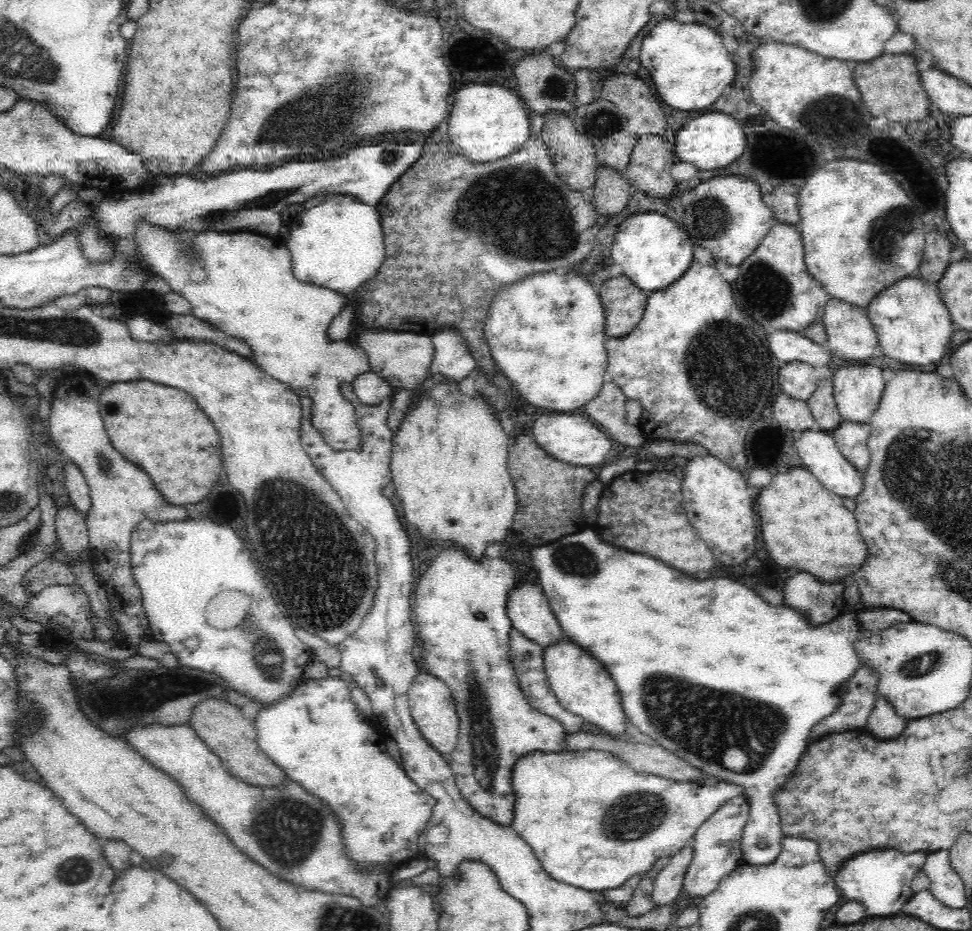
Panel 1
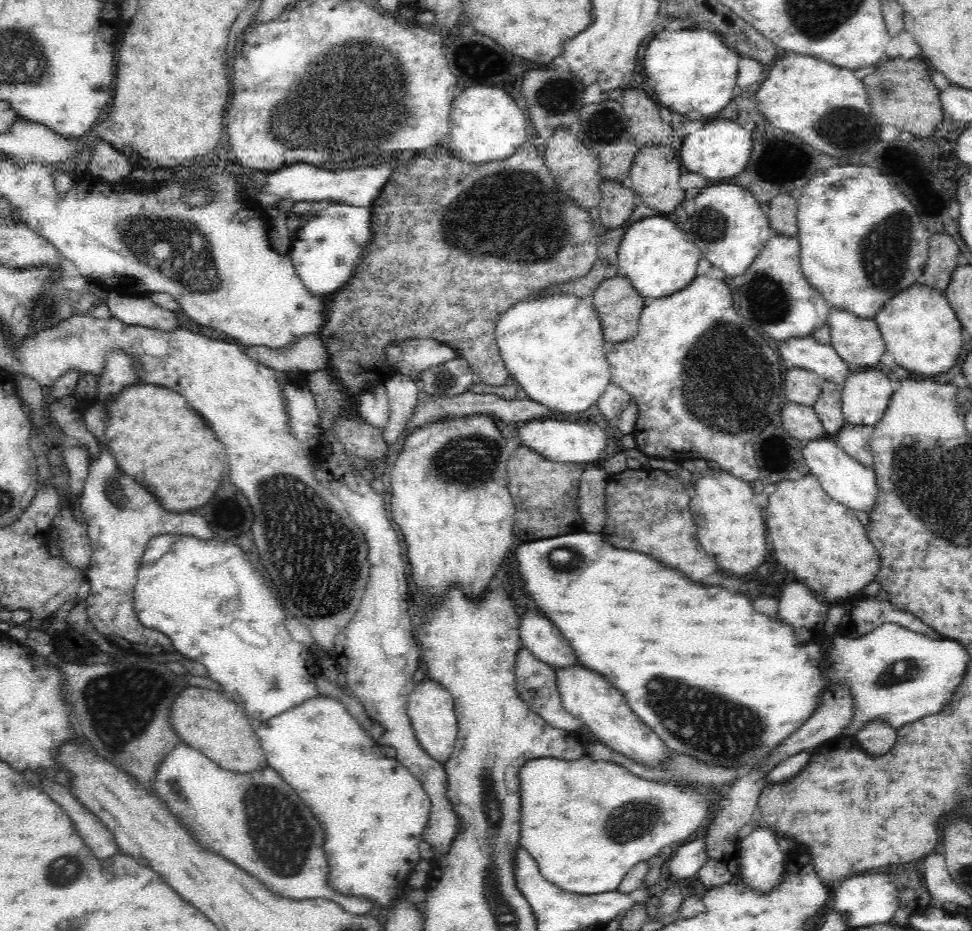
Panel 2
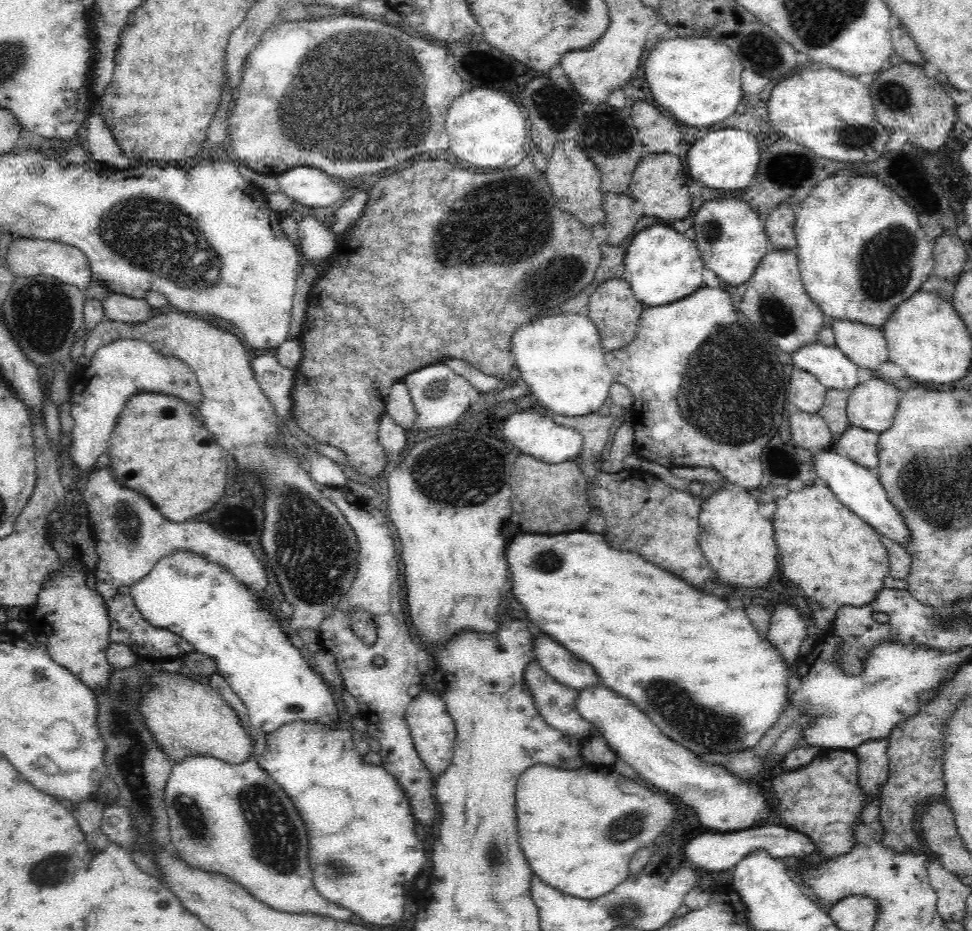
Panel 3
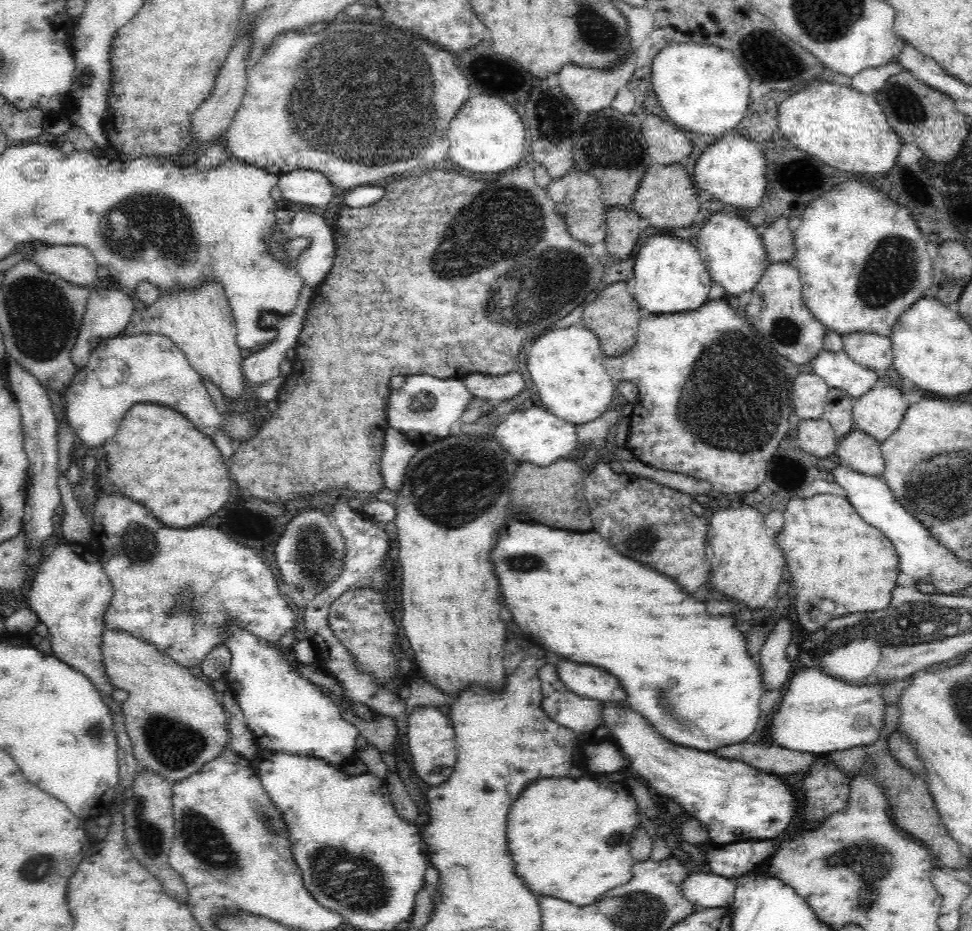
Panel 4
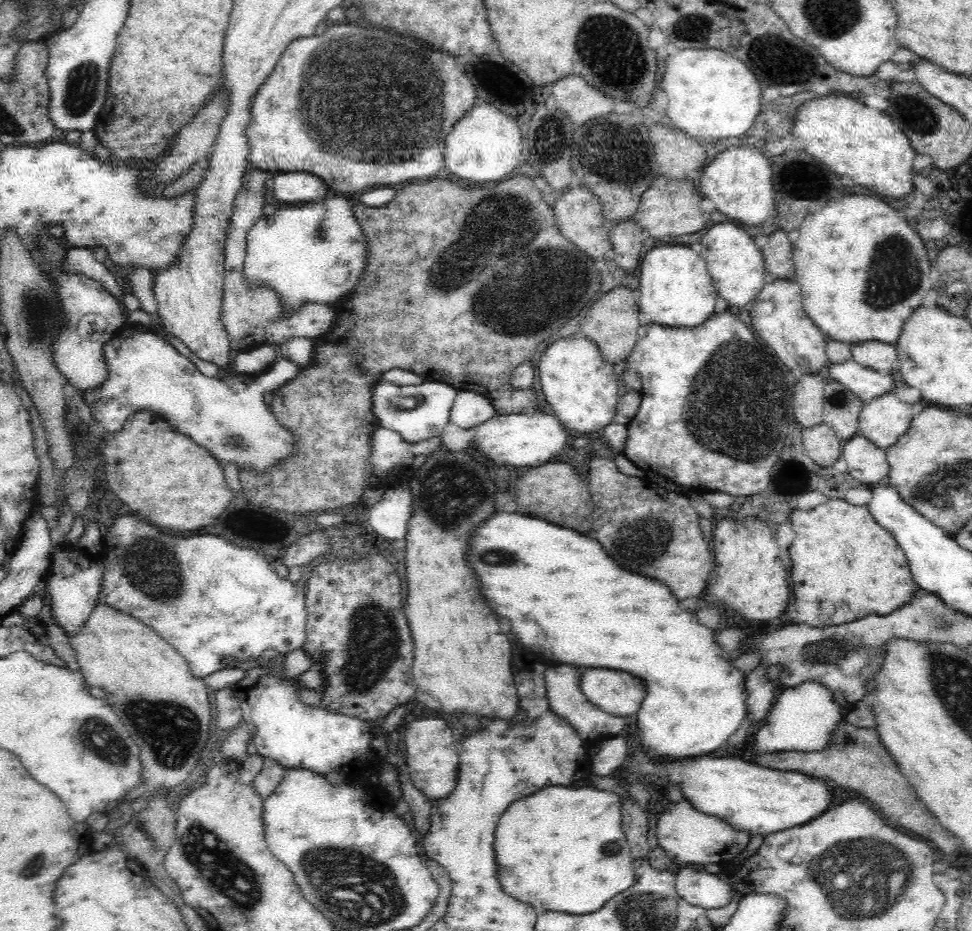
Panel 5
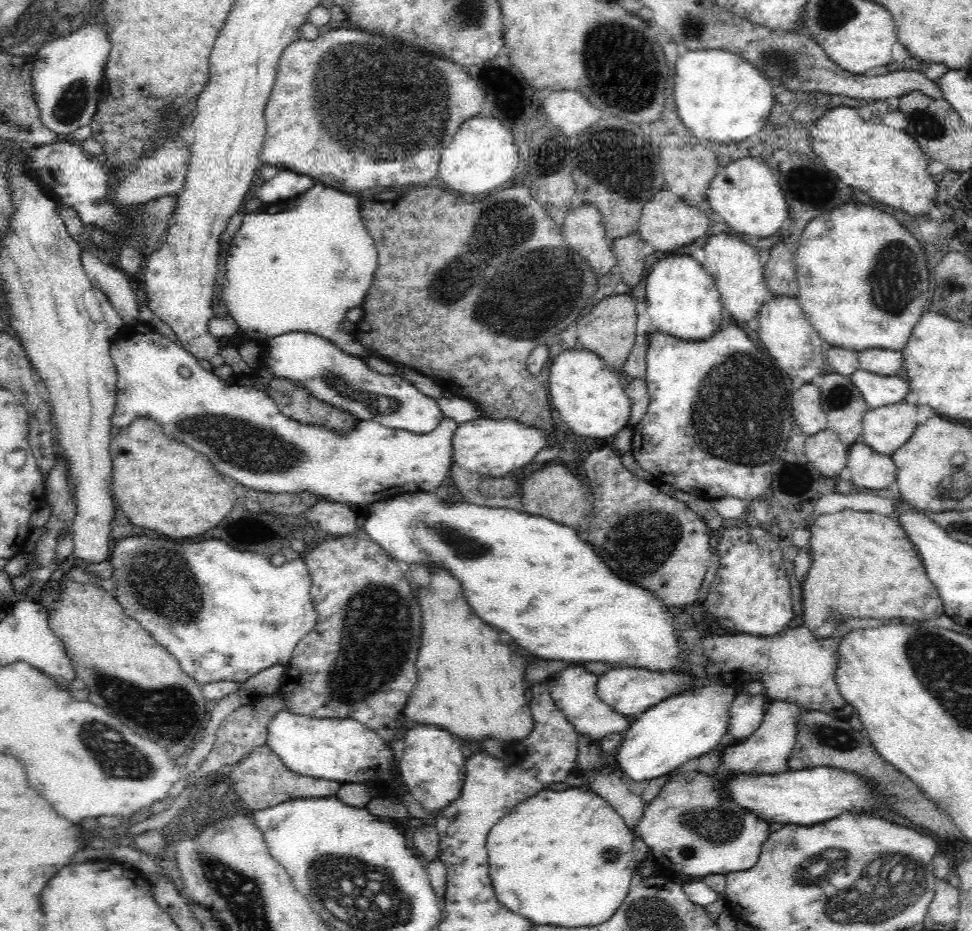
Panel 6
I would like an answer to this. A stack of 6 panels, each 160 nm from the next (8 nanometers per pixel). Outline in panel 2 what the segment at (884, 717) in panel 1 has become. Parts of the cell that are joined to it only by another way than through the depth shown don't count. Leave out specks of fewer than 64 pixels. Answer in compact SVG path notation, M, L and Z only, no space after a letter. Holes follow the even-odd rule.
M868 720L868 723L864 724L863 728L858 728L855 734L860 748L872 756L886 754L898 738L897 729L883 720Z

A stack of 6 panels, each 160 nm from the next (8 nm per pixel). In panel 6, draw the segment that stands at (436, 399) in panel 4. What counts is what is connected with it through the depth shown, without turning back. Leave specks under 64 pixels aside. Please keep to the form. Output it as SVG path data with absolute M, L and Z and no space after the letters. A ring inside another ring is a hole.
M288 332L267 339L263 362L278 379L301 384L315 399L351 412L362 421L376 421L388 428L411 433L432 432L444 418L441 406L422 395L410 381L370 370L361 357L346 354L336 344L310 332Z

